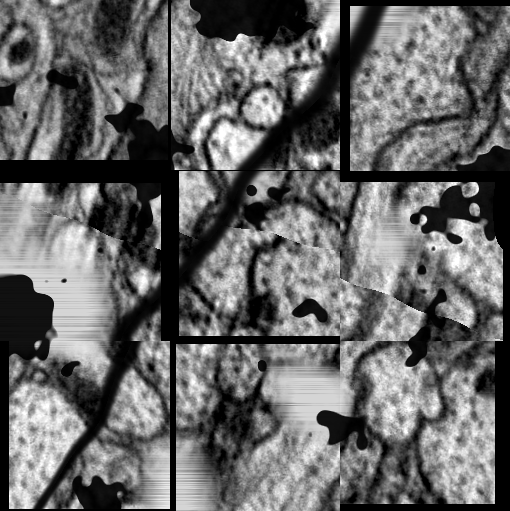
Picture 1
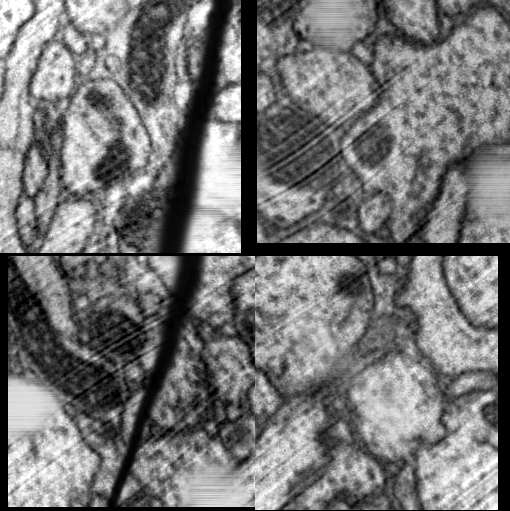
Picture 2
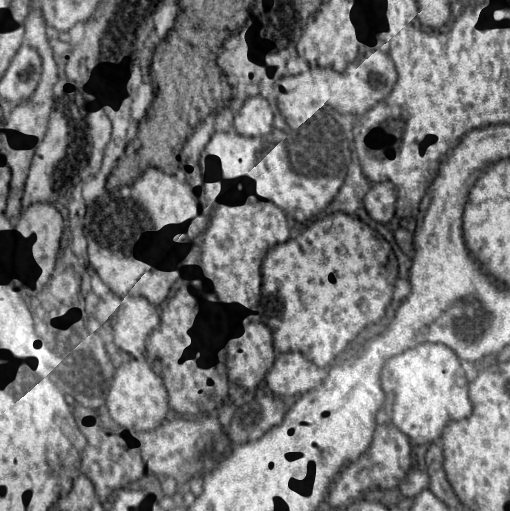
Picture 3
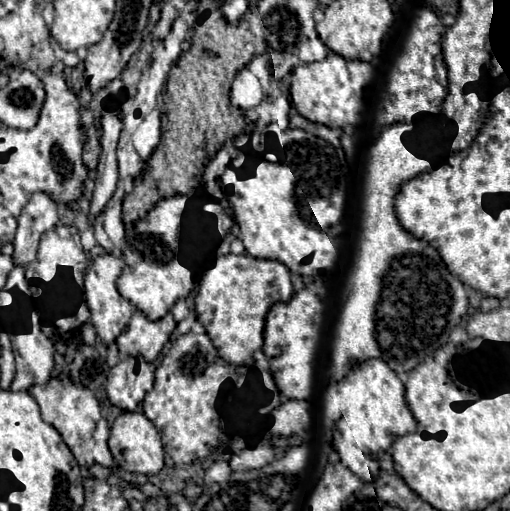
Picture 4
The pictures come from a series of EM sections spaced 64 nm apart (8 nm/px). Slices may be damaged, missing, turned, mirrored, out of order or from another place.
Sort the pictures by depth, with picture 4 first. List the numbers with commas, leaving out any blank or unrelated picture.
4, 1, 3, 2

